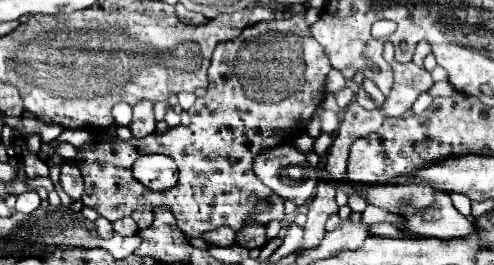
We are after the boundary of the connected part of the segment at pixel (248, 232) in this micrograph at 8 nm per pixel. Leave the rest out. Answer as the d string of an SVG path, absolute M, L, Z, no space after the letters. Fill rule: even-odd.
M294 16L288 20L286 18L270 20L246 28L238 38L230 42L218 44L212 54L212 64L207 71L209 82L207 92L196 100L192 112L188 112L192 116L192 122L188 126L168 128L168 132L160 136L152 134L142 139L130 138L130 140L116 138L112 144L108 142L84 144L76 160L92 166L82 168L84 186L86 186L82 202L86 206L94 206L98 214L108 218L110 222L122 216L132 216L140 229L148 228L152 224L154 208L170 208L178 222L178 228L188 238L202 238L206 232L216 230L220 226L230 226L236 232L244 226L236 236L238 246L246 246L246 248L266 246L268 236L266 236L266 226L262 224L268 224L270 220L280 220L280 222L284 220L284 200L280 200L280 196L276 196L270 188L266 188L258 180L258 176L252 172L252 160L266 146L272 146L274 140L292 138L306 130L306 126L296 126L296 124L304 124L312 118L318 102L324 96L326 74L332 70L332 66L328 64L328 56L324 56L324 48L316 44L316 40L306 32L306 28L308 26L304 24L304 16L302 18ZM146 148L154 148L152 152L156 154L168 154L178 164L180 174L178 174L178 184L174 188L154 191L136 181L128 161L135 161L138 158L138 150L143 150L146 154ZM258 200L268 200L272 204L270 210L256 212L254 206Z

